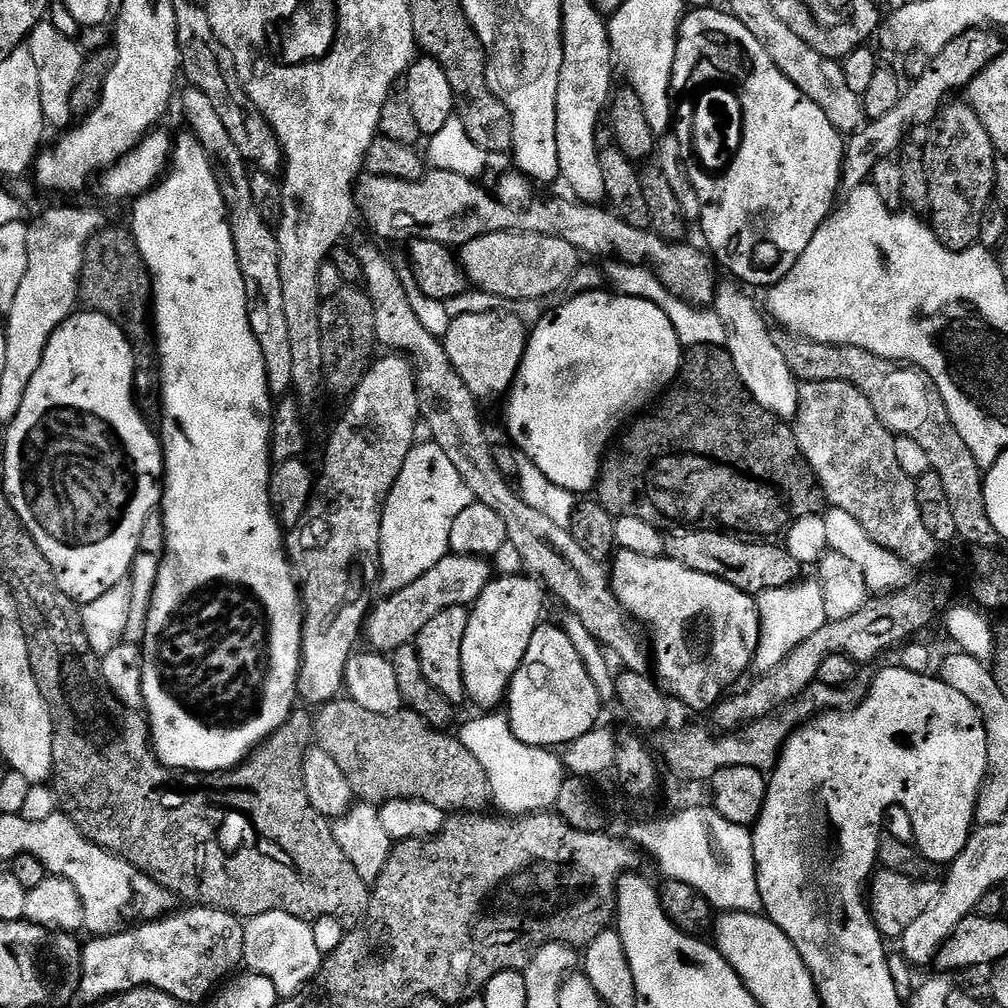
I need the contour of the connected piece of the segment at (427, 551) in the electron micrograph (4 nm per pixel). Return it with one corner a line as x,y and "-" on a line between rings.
418,442
406,454
402,474
384,498
384,513
380,523
380,567
378,585
381,593
397,592
438,566
450,554
450,529
454,518
474,503
470,486
462,482
462,474
446,458
442,446

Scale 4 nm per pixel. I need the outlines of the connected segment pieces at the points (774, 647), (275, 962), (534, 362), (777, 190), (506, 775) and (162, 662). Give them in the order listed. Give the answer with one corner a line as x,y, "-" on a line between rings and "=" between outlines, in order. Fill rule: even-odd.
797,582
788,584
784,588
775,588
759,593
755,597
756,609
760,615
760,641
756,647
754,668
763,674
774,670
790,650
802,646
806,638
811,638
817,630
828,623
826,610
822,607
822,590
819,583
804,584
=
267,912
251,917
244,924
244,958
248,972
270,978
277,997
297,996
320,972
322,953
314,943
312,924
285,912
=
608,290
606,292
584,292
581,296
576,296
573,300
558,305
553,312
545,311
540,320
531,325
528,345
524,351
516,380
506,393
508,409
504,412
504,420
508,423
509,437
507,436
507,439
523,455
529,456
534,462
534,466
538,466
538,470
542,470
542,474
546,474
546,478
550,478
550,482
562,486
566,491
573,494
591,493
596,487
596,481
600,479
601,463
609,451
610,445
617,439
618,433
637,413
647,409
671,385
680,372
681,363
682,345
679,336
675,332
670,318
666,318
666,314
658,306
654,306
654,302
613,294
=
715,6
693,8
681,20
676,56
672,59
672,80
732,80
732,84
740,84
740,92
744,92
744,116
748,116
744,152
740,152
736,168
728,172
728,180
708,196
708,208
700,208
698,227
704,231
707,251
723,271
725,268
733,272
741,285
771,289
790,274
798,258
806,254
806,246
810,246
814,234
834,211
836,192
841,191
845,137
830,126
830,118
822,114
822,109
814,106
814,102
770,62
770,54
766,54
762,42
733,18
731,12
719,12
=
494,710
468,721
458,731
458,738
466,750
485,770
491,799
507,815
531,815
553,809
566,779
561,757
545,748
521,742
508,722
507,713
=
184,130
184,133
174,140
174,147
170,157
171,171
161,179
156,187
152,188
144,195
135,197
132,208
132,225
130,231
132,239
135,240
138,250
148,267
148,275
152,277
152,291
154,293
154,332
160,335
160,396
164,399
164,432
162,431
162,443
164,445
164,479
162,481
162,511
164,514
164,529
166,530
166,546
164,555
160,562
158,578
156,585
152,588
152,598
148,601
148,616
144,622
144,634
142,644
145,649
158,647
160,652
144,652
144,661
142,662
142,694
144,695
143,711
146,713
146,719
150,725
150,735
152,737
152,747
156,749
156,757
168,768
174,768
181,773
185,772
227,772
230,768
237,768
243,764
269,736
273,736
288,717
292,715
298,704
298,685
300,683
300,647
302,646
302,630
304,629
303,617
293,615
292,598
295,599
295,592
298,588
298,581
294,575
291,560
288,559
286,551
286,536
282,531
282,525
276,519
275,512
272,511
272,499
268,493
268,483
272,477
274,463
271,454
271,432
274,413
274,397
272,391
268,389
268,379
266,378
266,362
262,362
262,346
258,346
258,338
250,330
250,318
248,317
248,303
246,302
246,282
242,278
242,270
238,266
238,254
234,250
234,234
232,233
232,222
228,218
228,207
222,198
222,190
216,181
216,175
212,169
212,159
206,154
206,150
198,142
198,138
193,136
191,131
-
248,556
260,556
260,564
268,564
268,572
254,572
250,568
238,568
238,564
252,564

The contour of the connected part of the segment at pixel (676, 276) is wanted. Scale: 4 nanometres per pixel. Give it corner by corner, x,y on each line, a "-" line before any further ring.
439,170
429,171
418,182
402,182
398,178
382,178
381,176
361,175
356,181
356,210
359,219
365,220
372,227
376,236
384,240
429,240
449,246
462,246
474,238
482,238
486,234
498,234
499,232
533,232
543,236
562,238
570,242
577,252
588,256
606,256
613,261
628,264
644,265
650,268
654,275
660,279
662,286
670,294
674,294
680,300
687,300
697,306
708,306
716,299
717,265
713,257
703,247
691,248
688,242
673,242
663,240
662,237
648,228
630,226
623,218
604,206
595,204
582,204
575,199
568,200
539,200
533,199
527,206
513,206
504,204
491,191
488,192
471,176
442,172

